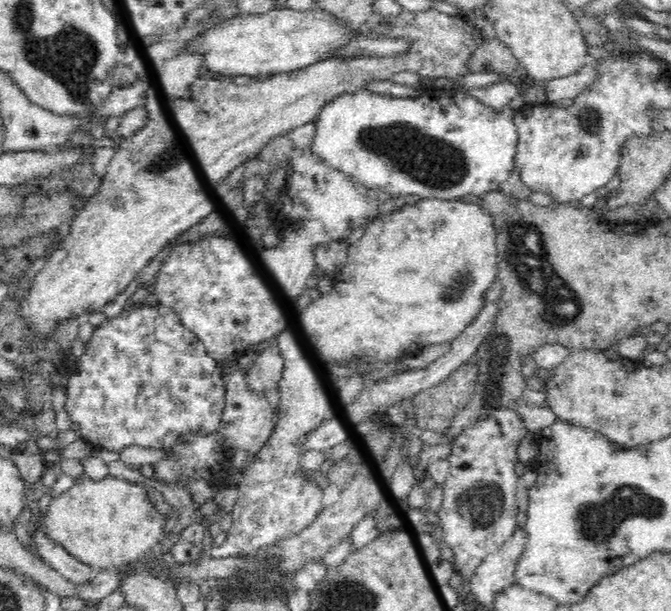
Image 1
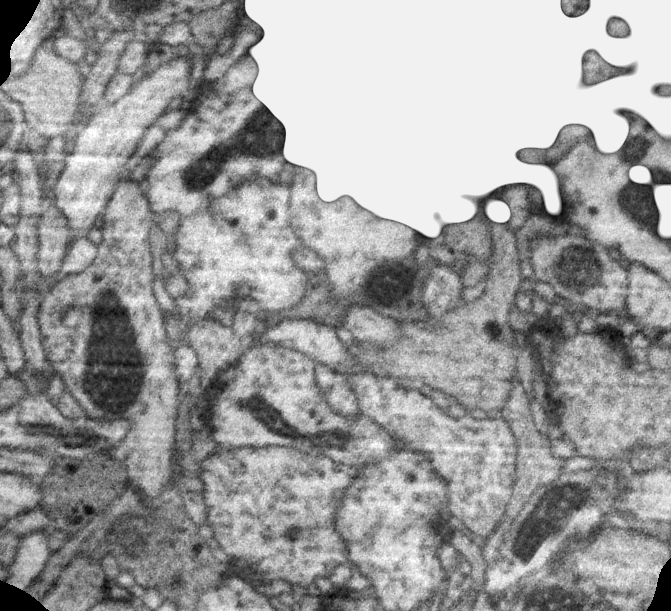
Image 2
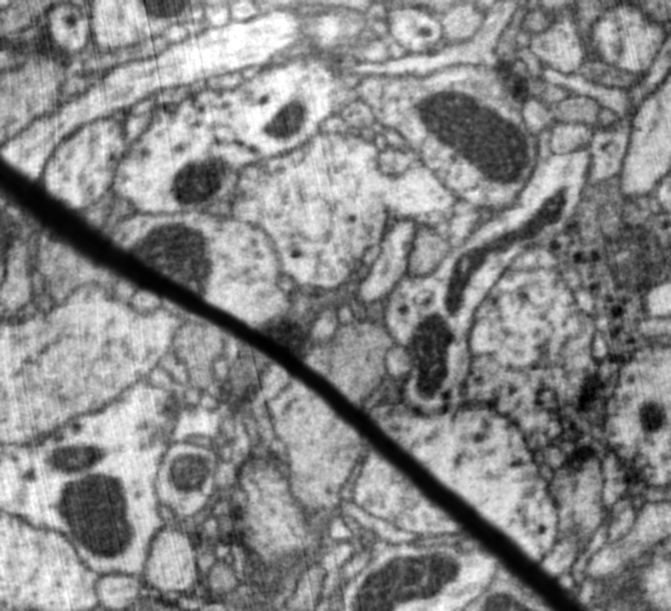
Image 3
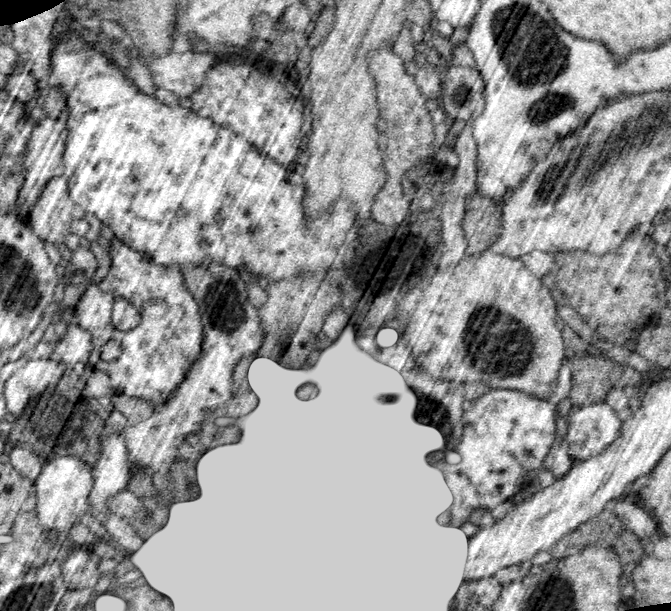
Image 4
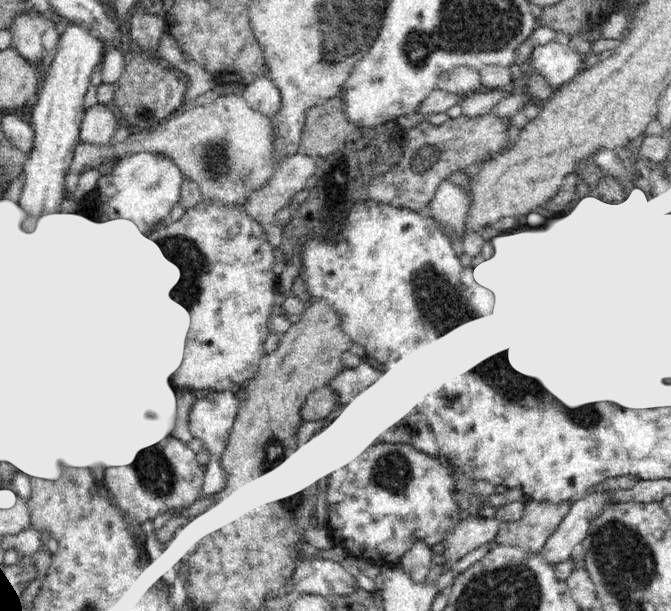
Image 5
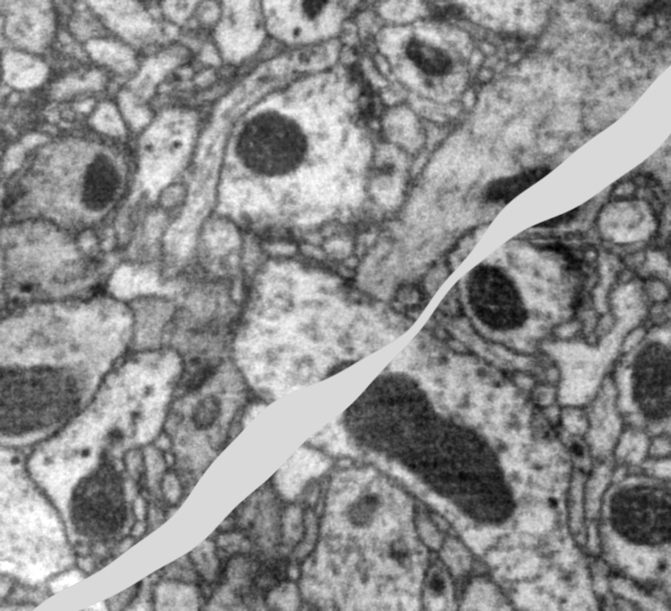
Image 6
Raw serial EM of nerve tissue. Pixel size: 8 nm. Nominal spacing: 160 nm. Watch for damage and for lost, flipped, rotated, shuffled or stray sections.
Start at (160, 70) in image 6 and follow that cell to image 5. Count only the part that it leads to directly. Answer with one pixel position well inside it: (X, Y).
(226, 147)

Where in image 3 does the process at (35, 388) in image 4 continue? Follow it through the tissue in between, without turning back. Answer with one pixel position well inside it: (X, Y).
(662, 299)

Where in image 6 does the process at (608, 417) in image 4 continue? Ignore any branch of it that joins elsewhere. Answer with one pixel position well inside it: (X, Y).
(107, 120)

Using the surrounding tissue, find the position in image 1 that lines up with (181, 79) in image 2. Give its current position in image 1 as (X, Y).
(439, 59)

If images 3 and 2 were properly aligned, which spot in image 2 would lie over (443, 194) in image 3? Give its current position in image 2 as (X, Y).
(168, 340)

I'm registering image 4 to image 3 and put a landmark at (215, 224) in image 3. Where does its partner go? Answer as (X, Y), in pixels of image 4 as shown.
(459, 381)

